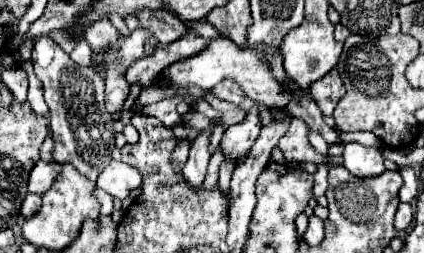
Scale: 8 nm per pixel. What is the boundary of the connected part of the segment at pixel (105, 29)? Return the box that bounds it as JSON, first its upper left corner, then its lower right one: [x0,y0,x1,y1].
[82,17,118,67]

